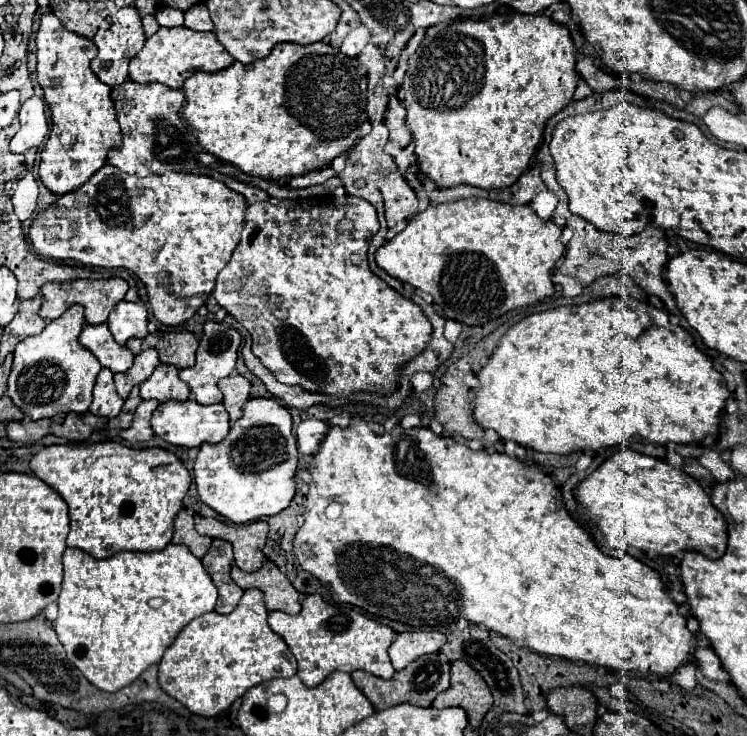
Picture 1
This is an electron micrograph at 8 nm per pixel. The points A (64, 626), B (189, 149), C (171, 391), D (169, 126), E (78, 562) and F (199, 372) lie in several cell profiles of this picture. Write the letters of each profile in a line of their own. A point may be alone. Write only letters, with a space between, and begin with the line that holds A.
A E
B D
C
F

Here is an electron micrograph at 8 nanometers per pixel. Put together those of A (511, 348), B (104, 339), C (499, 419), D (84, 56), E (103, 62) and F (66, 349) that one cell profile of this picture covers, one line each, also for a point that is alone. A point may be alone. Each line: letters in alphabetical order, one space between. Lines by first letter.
A C
B
D
E
F

